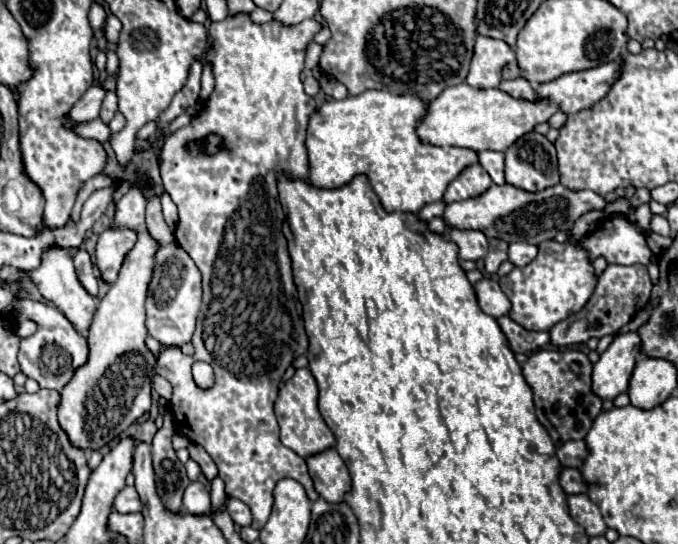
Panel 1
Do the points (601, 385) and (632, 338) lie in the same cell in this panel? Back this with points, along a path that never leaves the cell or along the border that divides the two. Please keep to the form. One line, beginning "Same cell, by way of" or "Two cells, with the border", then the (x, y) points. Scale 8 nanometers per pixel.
Same cell, by way of (606, 358)

